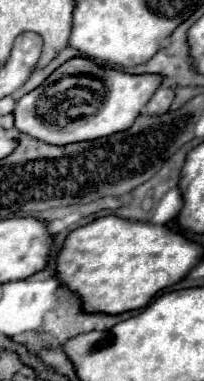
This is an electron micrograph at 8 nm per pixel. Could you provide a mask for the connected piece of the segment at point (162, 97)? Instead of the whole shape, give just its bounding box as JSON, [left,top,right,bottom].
[145,86,175,116]

